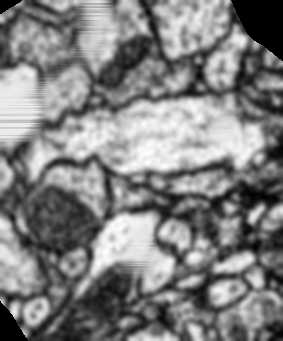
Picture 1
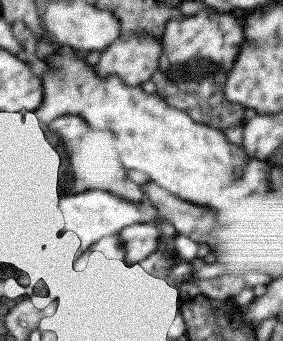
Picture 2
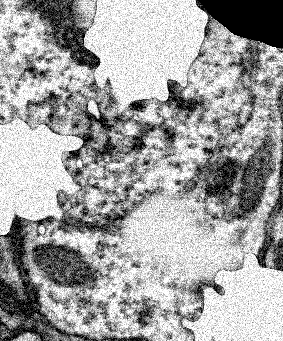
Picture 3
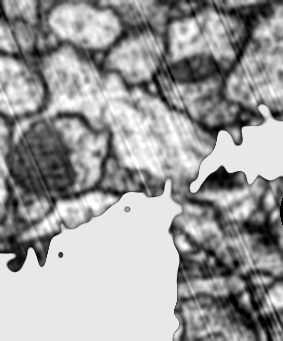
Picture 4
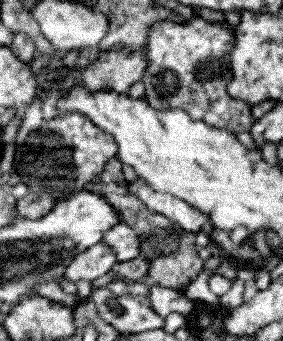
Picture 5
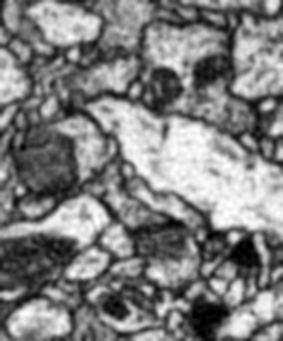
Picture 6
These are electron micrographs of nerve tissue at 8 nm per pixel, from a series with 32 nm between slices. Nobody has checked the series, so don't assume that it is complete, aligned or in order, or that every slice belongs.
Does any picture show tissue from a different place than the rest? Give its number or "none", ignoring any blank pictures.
3

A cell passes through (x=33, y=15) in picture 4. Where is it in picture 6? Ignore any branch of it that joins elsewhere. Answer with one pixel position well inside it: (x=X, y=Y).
(x=11, y=13)

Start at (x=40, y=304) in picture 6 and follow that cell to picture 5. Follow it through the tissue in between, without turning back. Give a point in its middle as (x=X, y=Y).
(x=36, y=319)

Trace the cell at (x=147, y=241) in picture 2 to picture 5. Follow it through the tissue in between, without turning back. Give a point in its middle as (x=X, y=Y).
(x=126, y=243)

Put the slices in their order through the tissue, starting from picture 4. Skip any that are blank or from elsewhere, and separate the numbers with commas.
4, 2, 1, 5, 6

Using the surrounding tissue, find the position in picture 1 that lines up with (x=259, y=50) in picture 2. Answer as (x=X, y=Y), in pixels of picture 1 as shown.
(x=168, y=4)

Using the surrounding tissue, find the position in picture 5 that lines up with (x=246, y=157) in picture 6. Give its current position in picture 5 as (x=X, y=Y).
(x=246, y=157)

